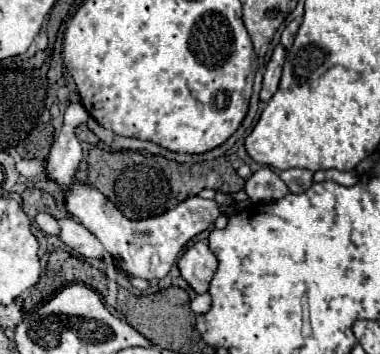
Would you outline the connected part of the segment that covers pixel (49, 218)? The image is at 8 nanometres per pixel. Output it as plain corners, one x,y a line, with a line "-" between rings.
39,213
37,217
35,217
35,223
37,223
37,227
41,229
41,231
45,231
47,235
59,235
59,221
53,217
53,215
49,215
49,213

